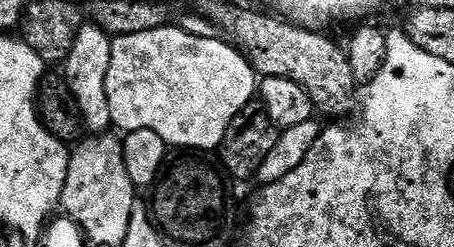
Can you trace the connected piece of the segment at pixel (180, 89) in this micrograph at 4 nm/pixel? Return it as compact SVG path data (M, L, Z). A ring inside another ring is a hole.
M174 26L126 34L112 40L110 68L104 80L105 108L118 128L131 133L123 140L124 162L132 184L137 187L156 183L166 163L166 143L186 147L188 151L217 150L229 127L258 93L258 74L236 46L221 38L194 35Z

